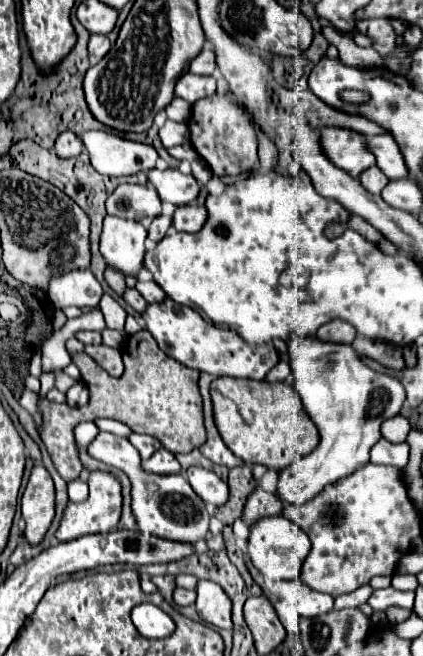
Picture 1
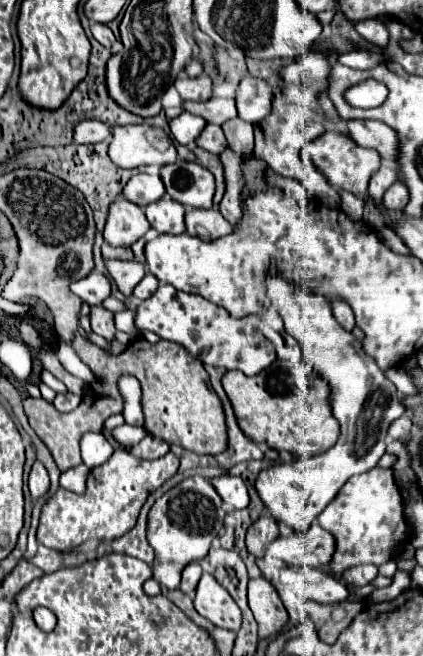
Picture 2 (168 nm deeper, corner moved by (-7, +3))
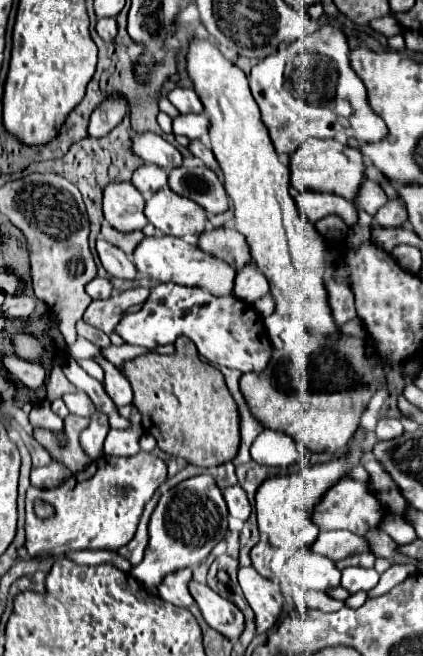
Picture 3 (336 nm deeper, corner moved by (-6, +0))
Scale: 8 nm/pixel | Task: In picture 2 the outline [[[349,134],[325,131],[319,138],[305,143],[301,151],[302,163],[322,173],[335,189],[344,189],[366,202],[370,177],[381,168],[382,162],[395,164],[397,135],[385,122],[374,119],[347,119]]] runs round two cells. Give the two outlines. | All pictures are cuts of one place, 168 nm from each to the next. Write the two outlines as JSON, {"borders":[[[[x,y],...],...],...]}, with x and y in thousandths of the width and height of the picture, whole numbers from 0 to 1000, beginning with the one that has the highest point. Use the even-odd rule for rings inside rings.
{"borders":[[[[820,181],[832,215],[856,226],[884,229],[903,245],[934,250],[939,241],[939,206],[910,186],[884,181]]],[[[783,198],[768,200],[754,210],[721,218],[712,230],[712,244],[721,252],[740,253],[752,262],[761,264],[766,273],[775,274],[785,285],[830,293],[856,308],[865,308],[872,297],[870,279],[875,270],[901,256],[905,247],[889,230],[856,226],[832,215],[825,204]]]]}

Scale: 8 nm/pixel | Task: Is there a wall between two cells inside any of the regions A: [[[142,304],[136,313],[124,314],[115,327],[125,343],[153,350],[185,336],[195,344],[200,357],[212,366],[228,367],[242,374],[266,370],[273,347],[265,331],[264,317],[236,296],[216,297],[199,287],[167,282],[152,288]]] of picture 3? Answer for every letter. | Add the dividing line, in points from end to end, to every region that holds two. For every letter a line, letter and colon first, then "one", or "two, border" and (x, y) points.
A: one

